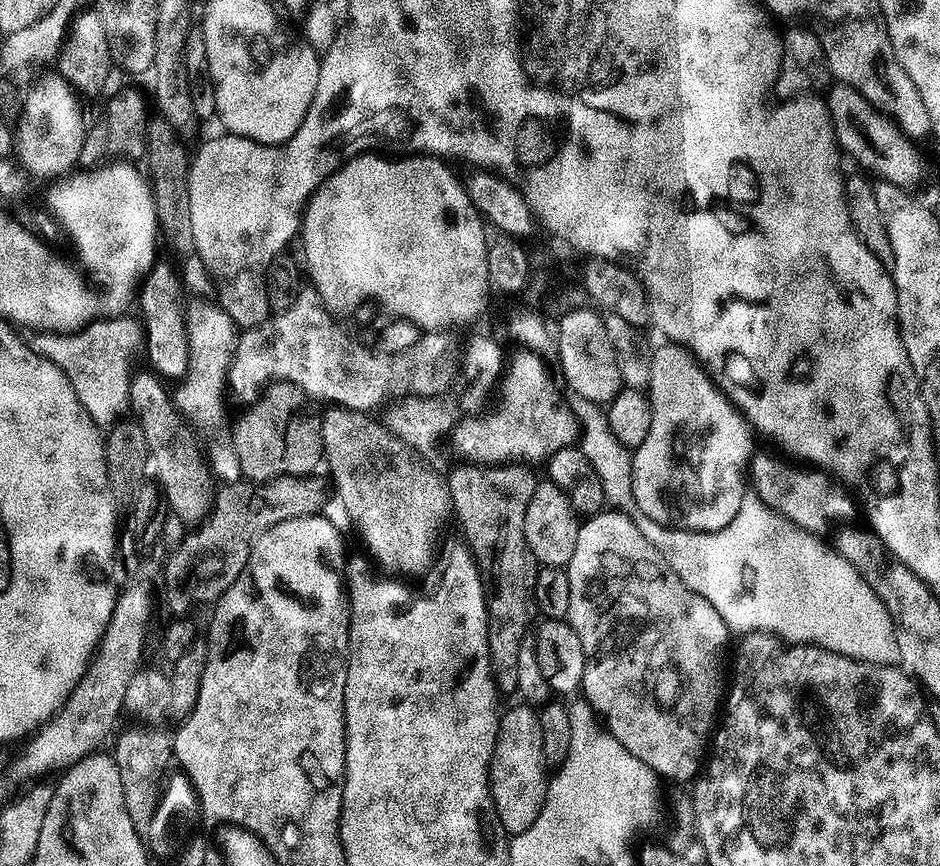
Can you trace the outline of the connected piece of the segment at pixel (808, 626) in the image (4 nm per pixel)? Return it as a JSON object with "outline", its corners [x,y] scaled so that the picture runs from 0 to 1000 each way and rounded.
{"outline":[[[618,465],[615,471],[615,484],[617,487],[617,497],[619,502],[616,505],[615,515],[619,520],[619,524],[623,524],[623,529],[632,543],[636,547],[641,559],[643,576],[648,588],[654,589],[663,594],[666,598],[670,598],[670,603],[674,603],[674,607],[679,607],[679,612],[683,612],[683,617],[687,617],[687,621],[697,630],[704,640],[704,644],[709,644],[709,649],[717,658],[717,663],[721,663],[721,667],[726,667],[726,672],[730,672],[730,677],[734,681],[738,681],[743,686],[747,686],[747,691],[751,691],[751,695],[755,695],[755,700],[760,700],[760,704],[764,704],[764,709],[772,718],[772,723],[780,731],[795,732],[798,730],[817,730],[821,734],[829,734],[831,740],[838,744],[868,744],[872,748],[878,748],[884,753],[890,753],[897,758],[904,759],[905,762],[923,762],[923,693],[926,694],[926,685],[923,674],[913,663],[913,658],[909,658],[909,654],[904,654],[904,649],[900,649],[900,644],[896,644],[893,637],[884,627],[876,628],[873,620],[866,614],[859,614],[856,610],[839,600],[833,592],[826,590],[815,579],[805,570],[793,572],[789,584],[785,589],[785,594],[781,594],[781,598],[772,607],[768,607],[768,612],[763,614],[729,614],[727,610],[711,610],[706,605],[696,603],[696,598],[687,598],[687,594],[683,594],[683,589],[679,584],[679,580],[672,569],[672,522],[662,515],[662,510],[657,510],[657,506],[653,506],[653,501],[649,497],[649,487],[647,486],[644,472],[637,467]]]}

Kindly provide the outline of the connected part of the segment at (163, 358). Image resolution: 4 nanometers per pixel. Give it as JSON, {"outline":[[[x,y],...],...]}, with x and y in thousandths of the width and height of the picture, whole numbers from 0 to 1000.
{"outline":[[[167,304],[152,324],[147,342],[147,356],[153,359],[151,375],[155,382],[155,409],[159,409],[165,426],[171,435],[195,435],[199,427],[200,390],[197,379],[197,357],[191,353],[191,323],[179,305]]]}

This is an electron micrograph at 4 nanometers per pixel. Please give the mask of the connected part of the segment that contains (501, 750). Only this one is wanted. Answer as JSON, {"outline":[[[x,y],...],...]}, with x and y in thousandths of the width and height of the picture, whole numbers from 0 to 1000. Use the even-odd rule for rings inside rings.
{"outline":[[[549,811],[546,818],[532,822],[530,852],[519,898],[528,939],[541,967],[555,963],[555,958],[564,958],[564,954],[568,954],[568,945],[572,945],[577,935],[585,900],[585,887],[578,873],[574,823],[569,816]]]}

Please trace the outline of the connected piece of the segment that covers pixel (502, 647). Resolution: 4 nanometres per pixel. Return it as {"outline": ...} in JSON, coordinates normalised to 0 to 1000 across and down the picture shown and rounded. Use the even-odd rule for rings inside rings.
{"outline":[[[557,533],[529,536],[488,537],[474,553],[483,600],[494,613],[494,624],[499,628],[500,641],[506,648],[515,672],[515,687],[519,701],[519,745],[523,761],[523,784],[533,800],[548,800],[551,788],[551,751],[553,742],[567,724],[566,710],[571,710],[570,663],[572,652],[566,636],[560,630],[557,604],[564,575],[572,551]]]}

